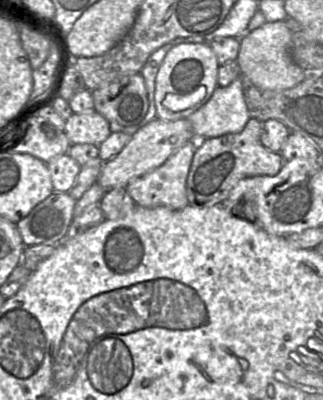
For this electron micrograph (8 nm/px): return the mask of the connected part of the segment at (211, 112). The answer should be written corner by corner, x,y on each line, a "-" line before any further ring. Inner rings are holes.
242,77
227,87
218,85
210,99
187,118
197,139
241,132
251,118
244,98

